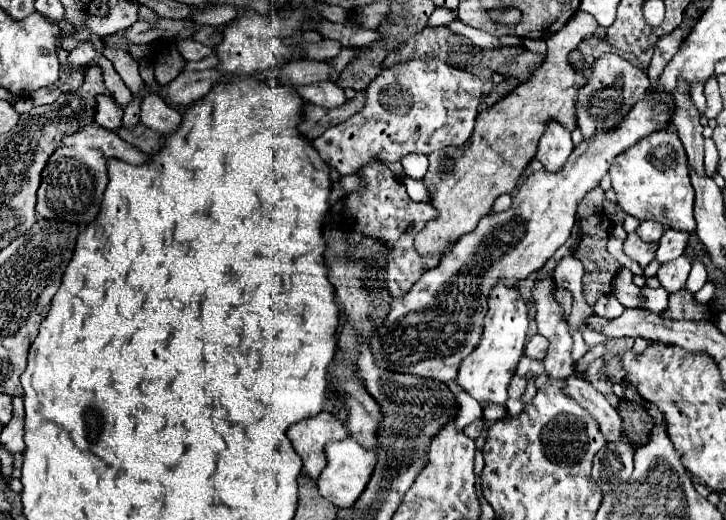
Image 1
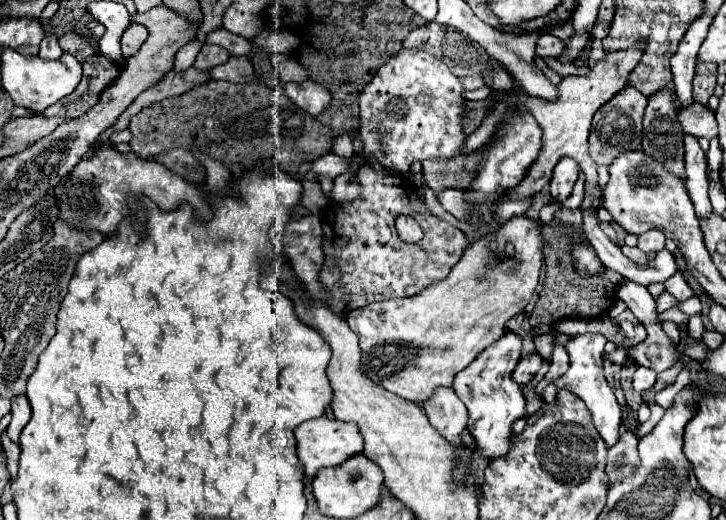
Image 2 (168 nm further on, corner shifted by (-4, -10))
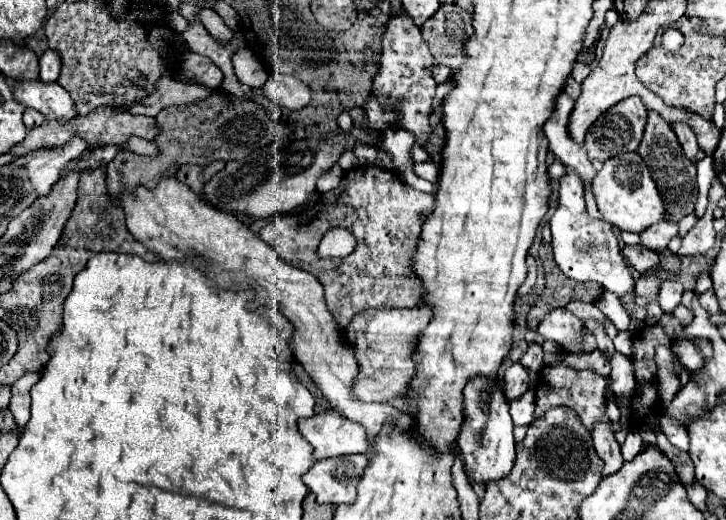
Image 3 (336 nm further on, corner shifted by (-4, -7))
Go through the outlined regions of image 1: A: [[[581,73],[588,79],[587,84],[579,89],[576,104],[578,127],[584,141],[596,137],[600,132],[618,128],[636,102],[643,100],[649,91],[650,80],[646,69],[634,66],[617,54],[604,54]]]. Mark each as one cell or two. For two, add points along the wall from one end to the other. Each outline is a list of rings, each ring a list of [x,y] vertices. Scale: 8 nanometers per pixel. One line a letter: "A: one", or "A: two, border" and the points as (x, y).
A: one

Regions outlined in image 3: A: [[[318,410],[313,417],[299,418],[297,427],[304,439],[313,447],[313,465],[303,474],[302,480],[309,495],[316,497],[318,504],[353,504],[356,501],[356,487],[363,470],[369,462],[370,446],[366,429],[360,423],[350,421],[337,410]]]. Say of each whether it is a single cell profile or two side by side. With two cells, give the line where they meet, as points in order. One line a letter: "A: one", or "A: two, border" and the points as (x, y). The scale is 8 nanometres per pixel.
A: two, border (367, 454), (343, 454), (314, 460)

